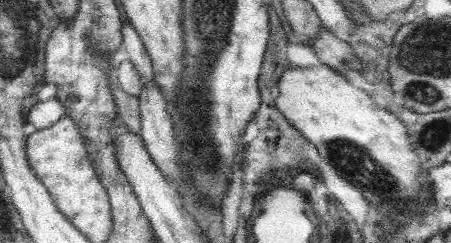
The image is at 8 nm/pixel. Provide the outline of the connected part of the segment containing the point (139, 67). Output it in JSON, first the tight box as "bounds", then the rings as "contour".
{"bounds":[120,22,153,85],"contour":[[[129,22],[122,23],[120,34],[122,37],[123,49],[125,49],[125,53],[127,53],[127,59],[136,69],[142,85],[153,82],[152,65],[149,56],[137,32],[133,29],[133,26]]]}

